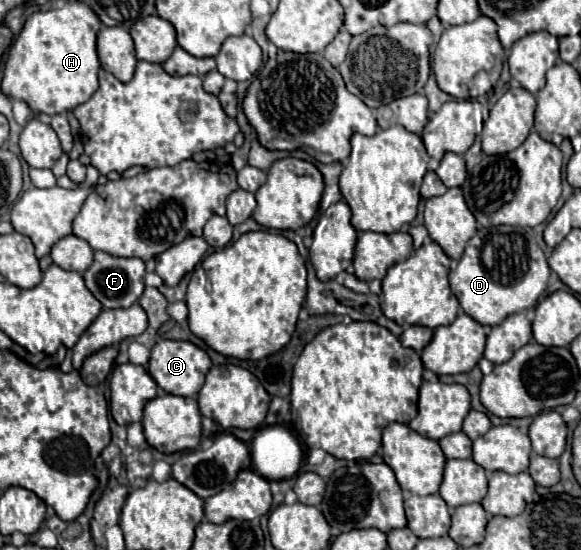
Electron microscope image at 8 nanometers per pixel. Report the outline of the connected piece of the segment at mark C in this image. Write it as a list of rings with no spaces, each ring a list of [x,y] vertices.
[[[159,340],[151,348],[151,360],[149,360],[149,374],[155,378],[157,386],[163,388],[169,394],[175,396],[195,396],[203,382],[205,374],[211,368],[211,358],[207,356],[205,350],[191,342],[181,342],[181,340]]]

